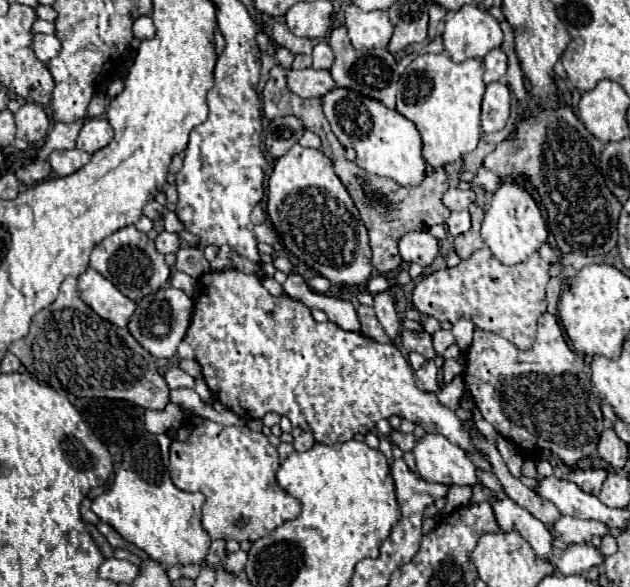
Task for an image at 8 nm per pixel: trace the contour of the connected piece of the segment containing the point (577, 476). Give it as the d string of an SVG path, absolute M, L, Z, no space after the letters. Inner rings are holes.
M572 470L566 478L570 478L574 484L578 484L584 492L598 494L606 474L608 474L606 470Z

